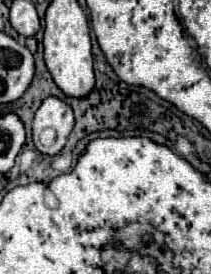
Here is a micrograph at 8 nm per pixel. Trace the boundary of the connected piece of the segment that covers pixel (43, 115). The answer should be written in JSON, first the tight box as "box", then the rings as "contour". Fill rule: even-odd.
{"box":[33,97,73,157],"contour":[[[47,97],[41,103],[41,107],[39,107],[39,111],[35,113],[35,119],[33,119],[33,143],[43,155],[53,157],[65,147],[65,141],[67,141],[71,129],[73,129],[73,109],[57,97]],[[45,127],[51,127],[51,129],[57,131],[57,139],[51,147],[45,147],[45,145],[39,143],[39,133]]]}

